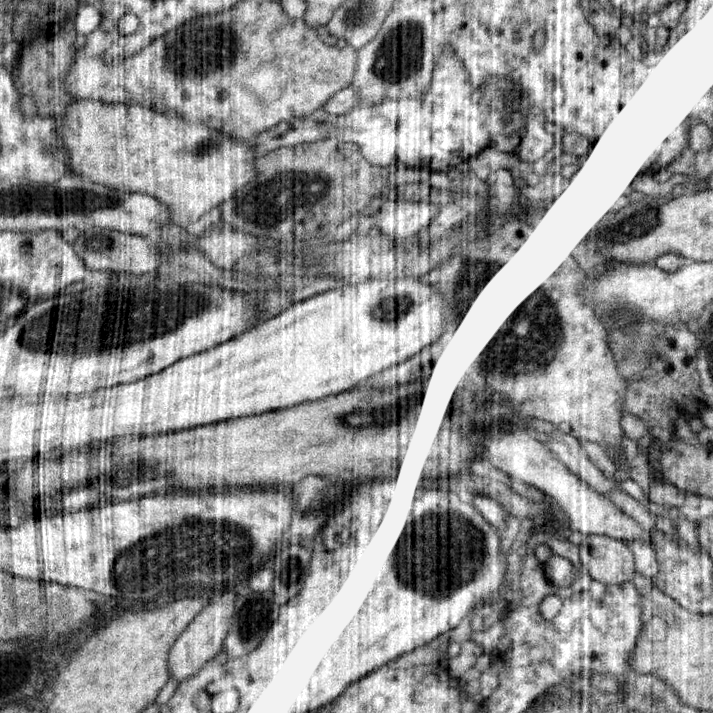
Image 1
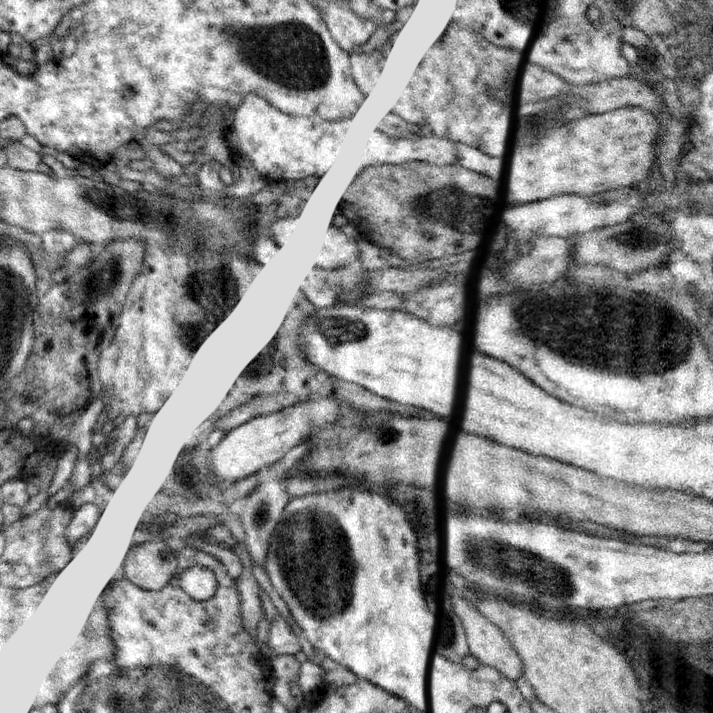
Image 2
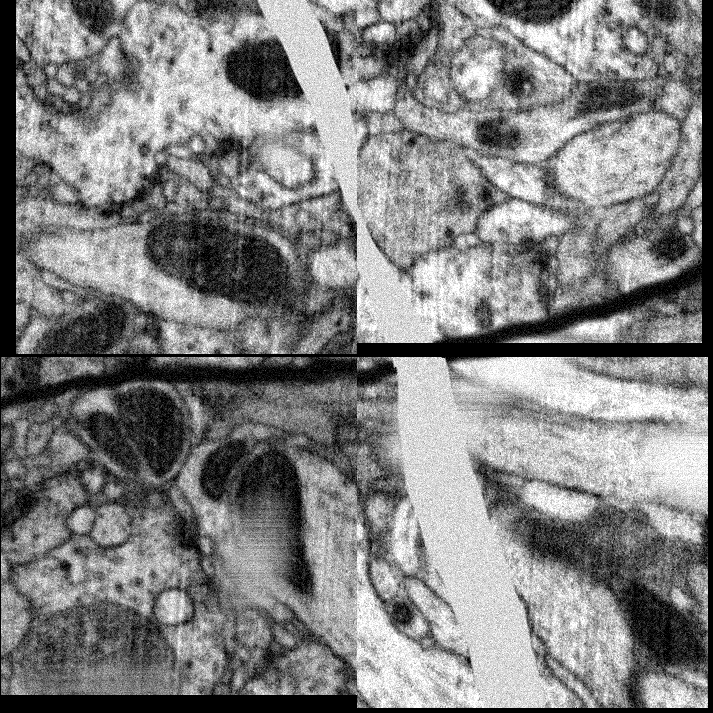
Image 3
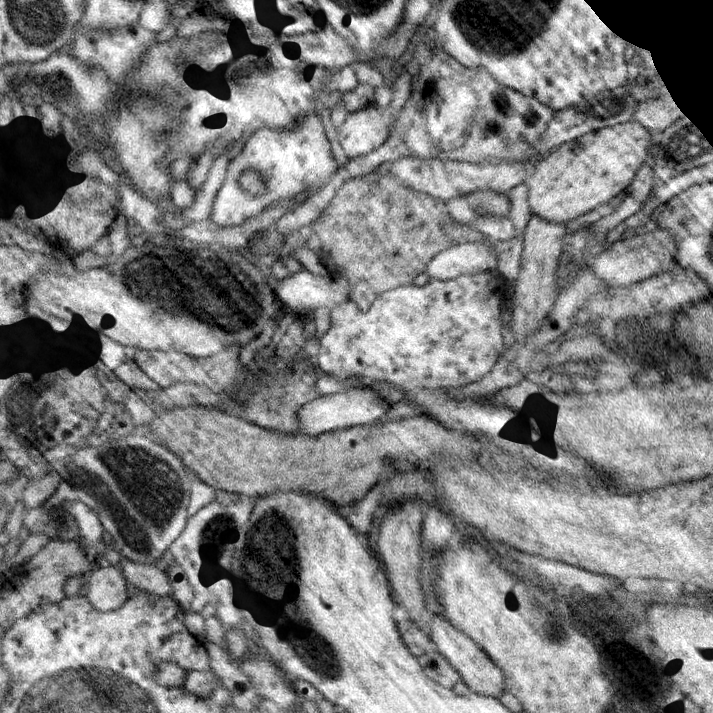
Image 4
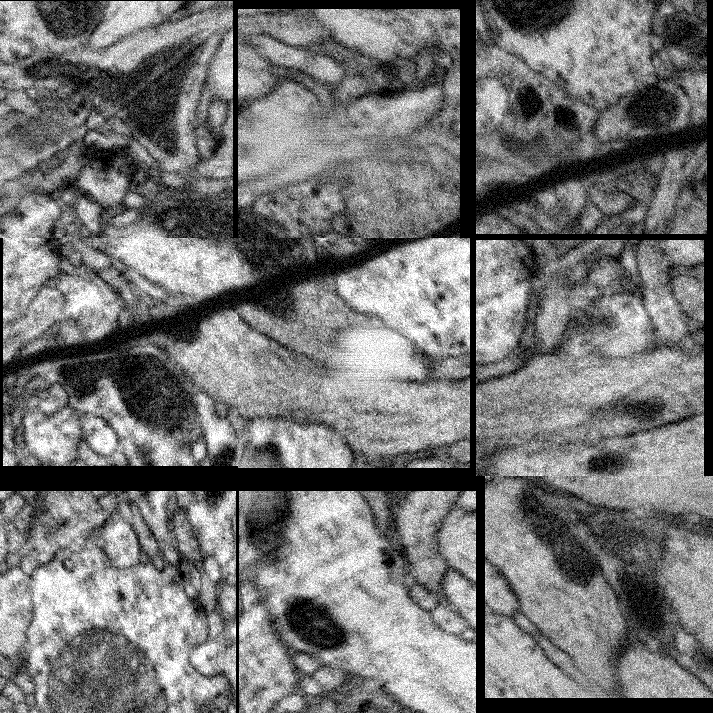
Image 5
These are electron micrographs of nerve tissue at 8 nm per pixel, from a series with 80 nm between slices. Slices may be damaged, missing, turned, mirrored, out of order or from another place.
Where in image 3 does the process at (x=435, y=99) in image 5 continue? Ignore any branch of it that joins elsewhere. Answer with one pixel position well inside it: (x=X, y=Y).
(x=245, y=75)

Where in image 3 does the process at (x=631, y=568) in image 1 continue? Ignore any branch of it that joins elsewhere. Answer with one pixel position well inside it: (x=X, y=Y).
(x=111, y=529)

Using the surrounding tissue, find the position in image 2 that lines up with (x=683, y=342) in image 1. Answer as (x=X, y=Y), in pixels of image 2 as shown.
(x=47, y=312)

